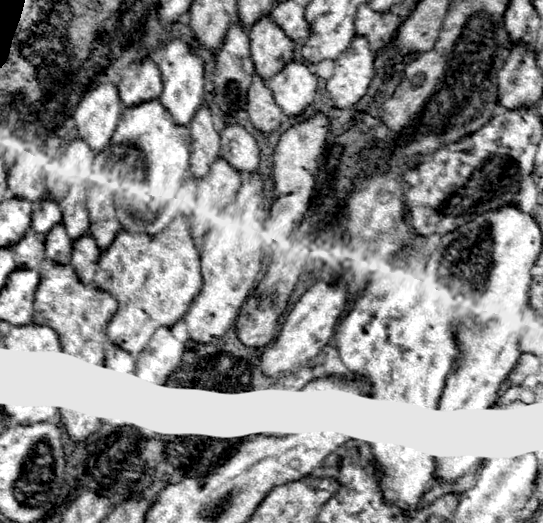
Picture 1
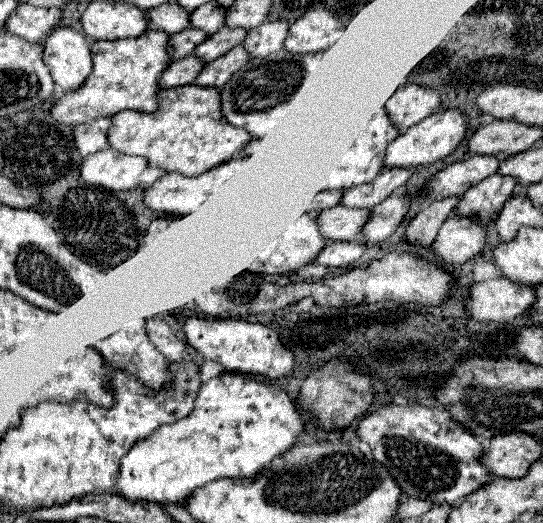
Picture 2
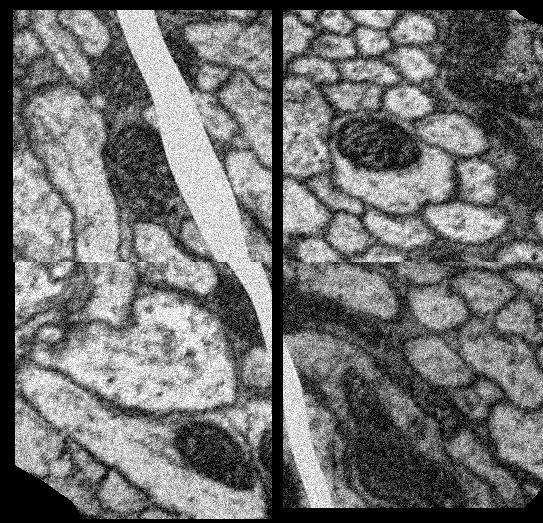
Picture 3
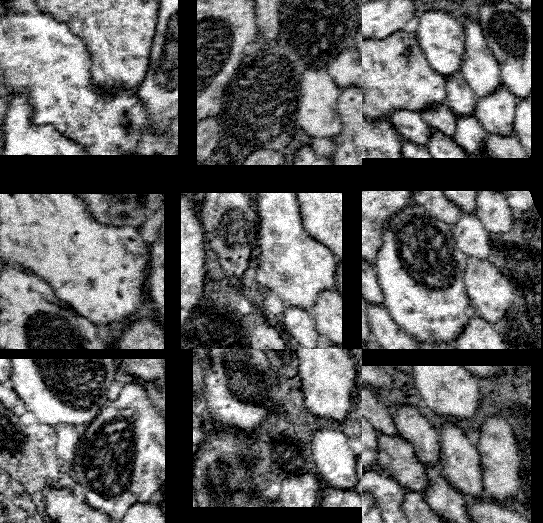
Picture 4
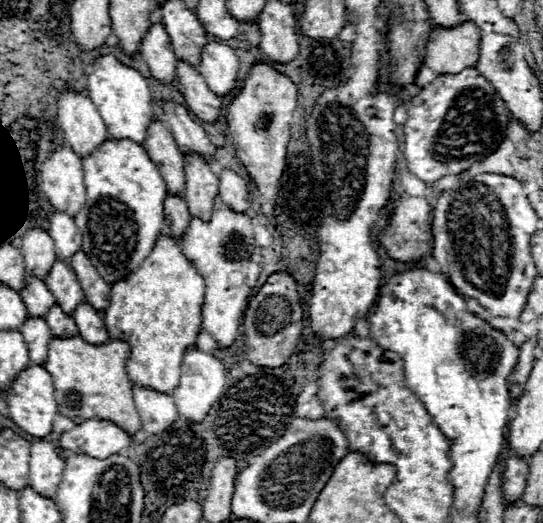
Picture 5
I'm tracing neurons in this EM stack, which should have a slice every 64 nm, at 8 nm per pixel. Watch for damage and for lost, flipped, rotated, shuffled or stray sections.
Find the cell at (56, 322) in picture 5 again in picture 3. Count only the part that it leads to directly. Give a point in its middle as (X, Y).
(335, 47)

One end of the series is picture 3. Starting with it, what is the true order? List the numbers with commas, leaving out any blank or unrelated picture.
3, 1, 2, 4, 5

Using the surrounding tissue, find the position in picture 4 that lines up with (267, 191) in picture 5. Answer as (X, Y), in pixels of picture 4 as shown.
(275, 346)

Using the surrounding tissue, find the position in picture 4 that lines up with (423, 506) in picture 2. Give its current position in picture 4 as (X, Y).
(74, 468)

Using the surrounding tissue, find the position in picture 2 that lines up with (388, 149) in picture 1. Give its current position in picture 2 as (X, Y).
(422, 363)

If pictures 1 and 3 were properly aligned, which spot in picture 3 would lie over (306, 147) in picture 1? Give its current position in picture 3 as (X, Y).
(382, 305)

